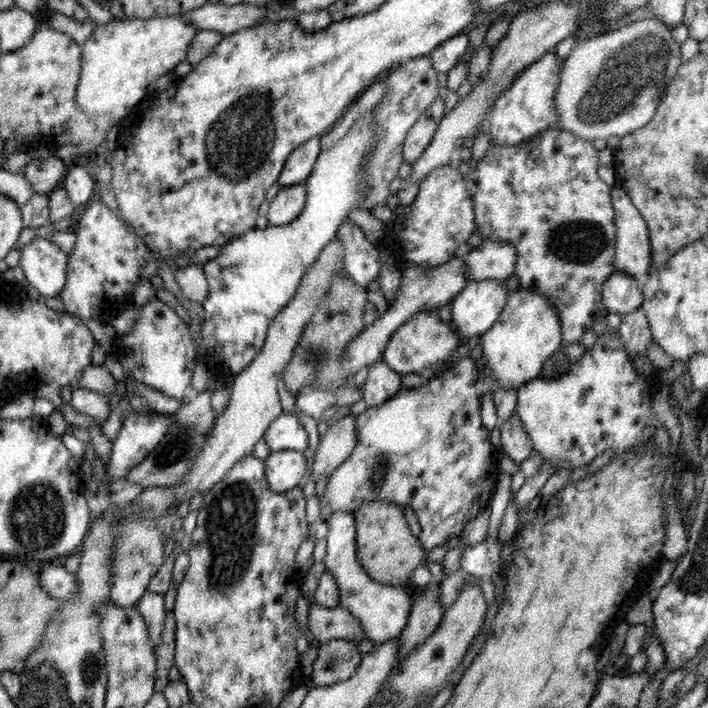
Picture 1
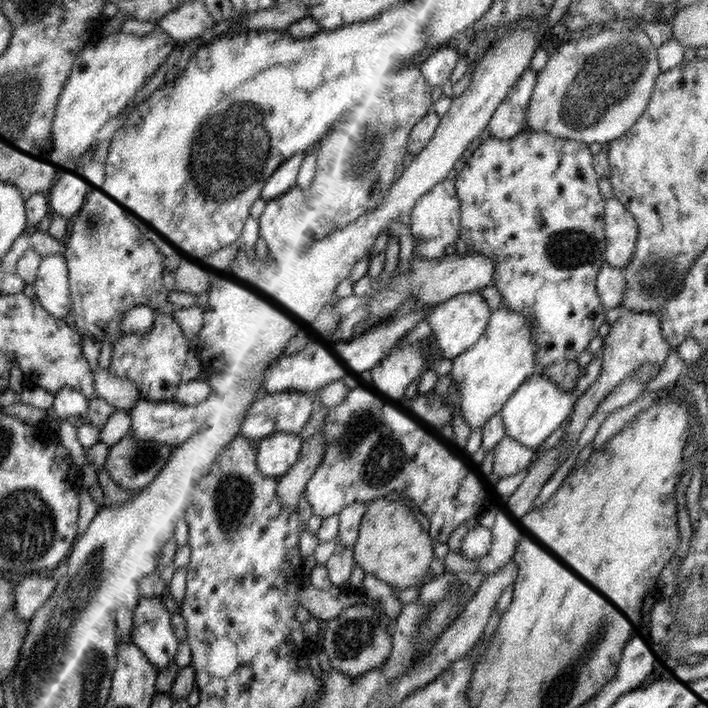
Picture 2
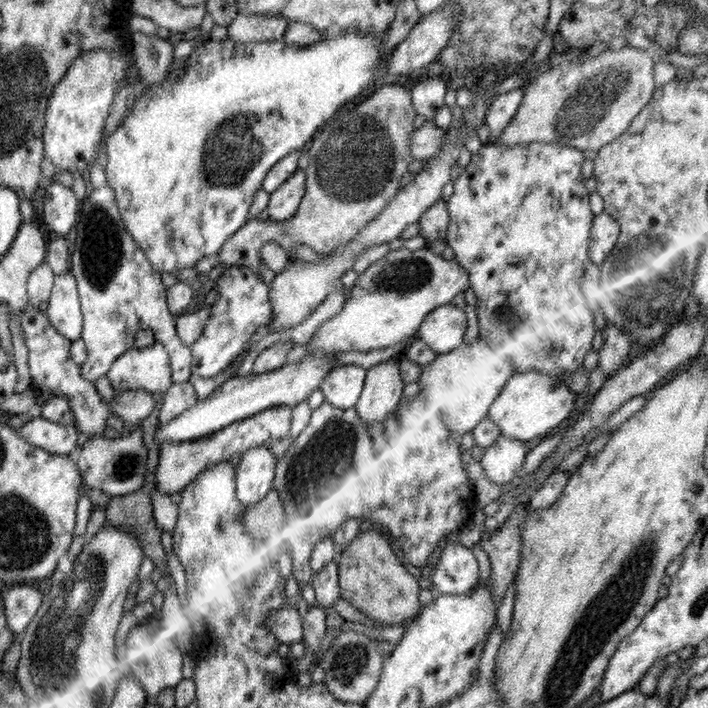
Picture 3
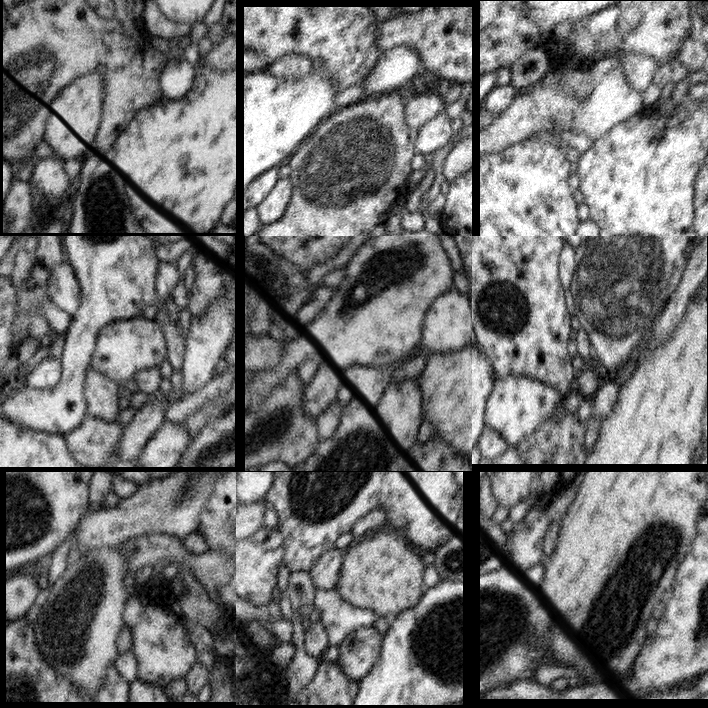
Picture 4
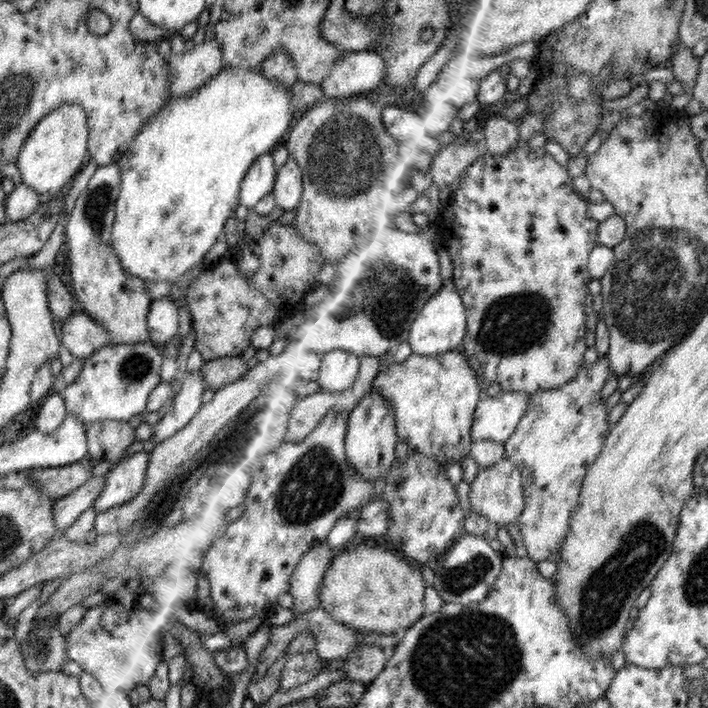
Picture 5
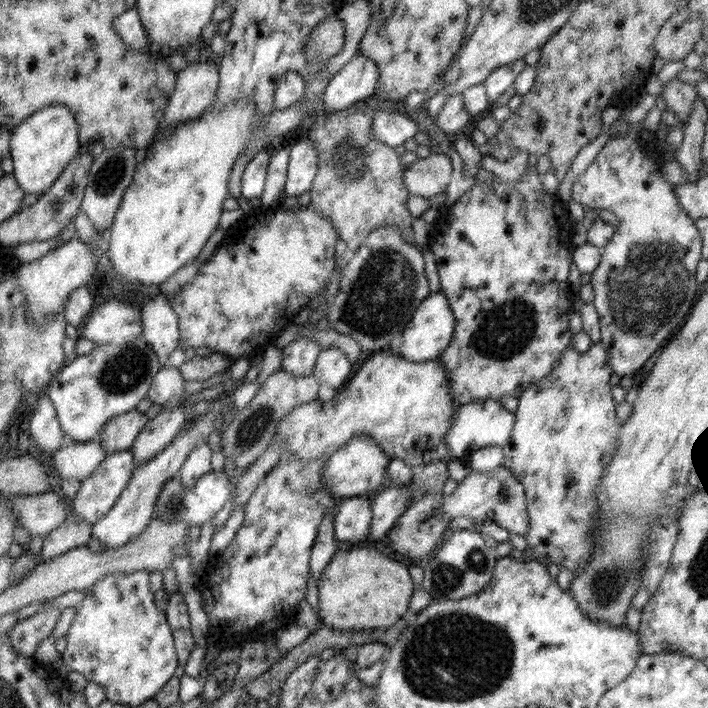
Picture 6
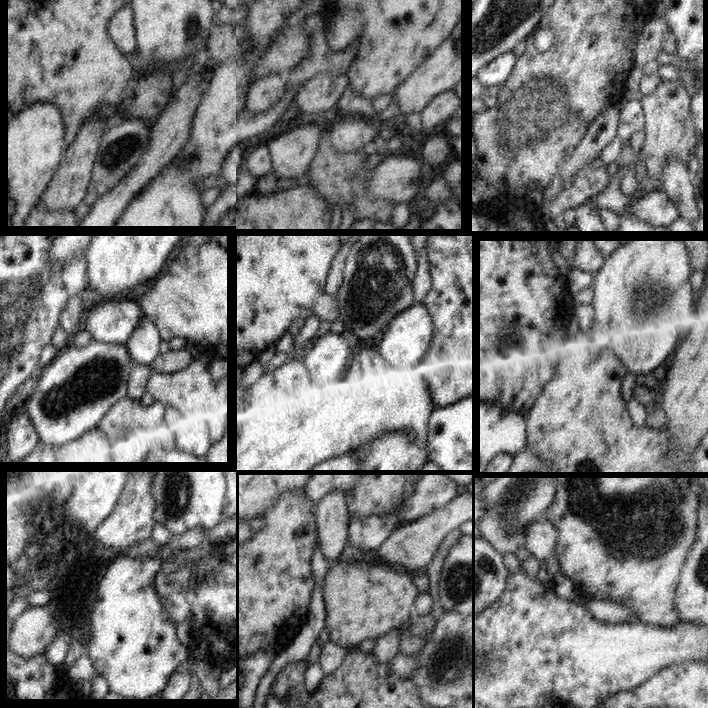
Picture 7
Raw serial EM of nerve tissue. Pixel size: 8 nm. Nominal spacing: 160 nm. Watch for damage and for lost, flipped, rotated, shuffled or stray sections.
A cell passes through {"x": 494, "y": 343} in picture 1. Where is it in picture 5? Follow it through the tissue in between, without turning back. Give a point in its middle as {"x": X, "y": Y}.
{"x": 433, "y": 399}

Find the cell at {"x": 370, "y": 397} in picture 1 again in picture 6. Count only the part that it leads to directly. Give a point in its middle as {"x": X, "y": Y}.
{"x": 333, "y": 368}

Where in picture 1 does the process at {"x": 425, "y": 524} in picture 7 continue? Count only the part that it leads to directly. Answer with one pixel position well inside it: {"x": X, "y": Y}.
{"x": 515, "y": 442}

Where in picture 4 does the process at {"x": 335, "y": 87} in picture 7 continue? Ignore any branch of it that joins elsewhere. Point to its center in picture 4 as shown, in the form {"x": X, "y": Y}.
{"x": 396, "y": 68}

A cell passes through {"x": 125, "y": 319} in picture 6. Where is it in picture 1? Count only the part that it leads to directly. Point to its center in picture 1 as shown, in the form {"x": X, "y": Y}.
{"x": 44, "y": 265}

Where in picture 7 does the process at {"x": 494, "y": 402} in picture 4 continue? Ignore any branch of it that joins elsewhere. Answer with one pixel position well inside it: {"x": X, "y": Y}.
{"x": 458, "y": 436}

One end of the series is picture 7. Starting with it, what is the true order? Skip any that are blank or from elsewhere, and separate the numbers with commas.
7, 6, 5, 4, 3, 2, 1

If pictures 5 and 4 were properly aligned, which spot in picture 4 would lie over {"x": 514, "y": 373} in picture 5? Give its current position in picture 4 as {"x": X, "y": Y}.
{"x": 507, "y": 369}

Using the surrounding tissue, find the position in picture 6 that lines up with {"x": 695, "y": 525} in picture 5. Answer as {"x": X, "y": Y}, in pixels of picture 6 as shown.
{"x": 701, "y": 520}

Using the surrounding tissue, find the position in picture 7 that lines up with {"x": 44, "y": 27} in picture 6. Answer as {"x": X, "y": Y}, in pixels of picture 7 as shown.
{"x": 44, "y": 18}

